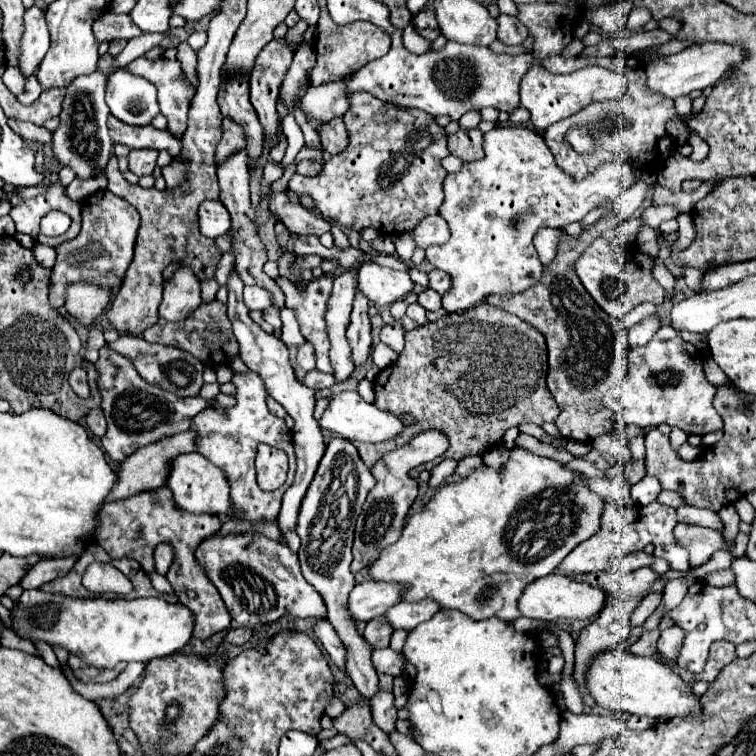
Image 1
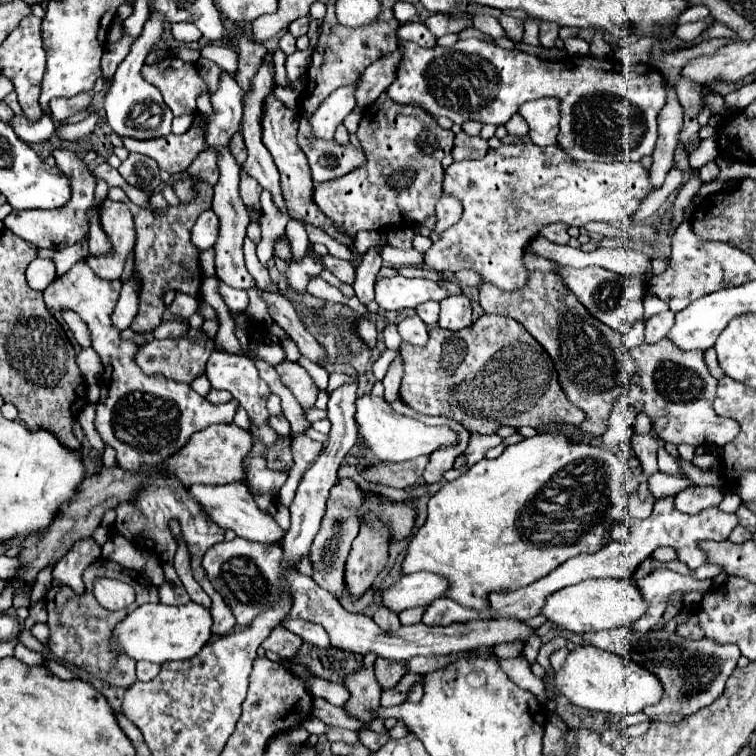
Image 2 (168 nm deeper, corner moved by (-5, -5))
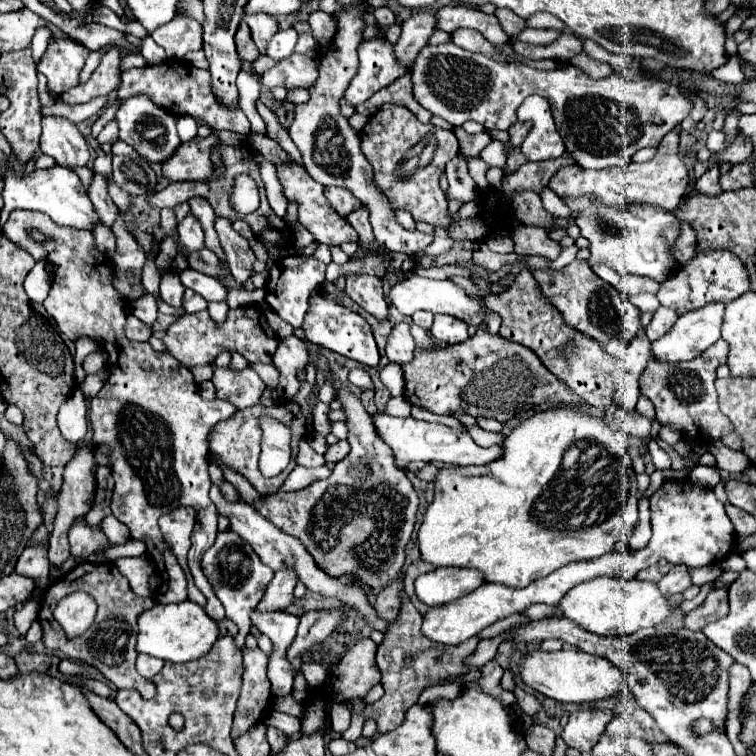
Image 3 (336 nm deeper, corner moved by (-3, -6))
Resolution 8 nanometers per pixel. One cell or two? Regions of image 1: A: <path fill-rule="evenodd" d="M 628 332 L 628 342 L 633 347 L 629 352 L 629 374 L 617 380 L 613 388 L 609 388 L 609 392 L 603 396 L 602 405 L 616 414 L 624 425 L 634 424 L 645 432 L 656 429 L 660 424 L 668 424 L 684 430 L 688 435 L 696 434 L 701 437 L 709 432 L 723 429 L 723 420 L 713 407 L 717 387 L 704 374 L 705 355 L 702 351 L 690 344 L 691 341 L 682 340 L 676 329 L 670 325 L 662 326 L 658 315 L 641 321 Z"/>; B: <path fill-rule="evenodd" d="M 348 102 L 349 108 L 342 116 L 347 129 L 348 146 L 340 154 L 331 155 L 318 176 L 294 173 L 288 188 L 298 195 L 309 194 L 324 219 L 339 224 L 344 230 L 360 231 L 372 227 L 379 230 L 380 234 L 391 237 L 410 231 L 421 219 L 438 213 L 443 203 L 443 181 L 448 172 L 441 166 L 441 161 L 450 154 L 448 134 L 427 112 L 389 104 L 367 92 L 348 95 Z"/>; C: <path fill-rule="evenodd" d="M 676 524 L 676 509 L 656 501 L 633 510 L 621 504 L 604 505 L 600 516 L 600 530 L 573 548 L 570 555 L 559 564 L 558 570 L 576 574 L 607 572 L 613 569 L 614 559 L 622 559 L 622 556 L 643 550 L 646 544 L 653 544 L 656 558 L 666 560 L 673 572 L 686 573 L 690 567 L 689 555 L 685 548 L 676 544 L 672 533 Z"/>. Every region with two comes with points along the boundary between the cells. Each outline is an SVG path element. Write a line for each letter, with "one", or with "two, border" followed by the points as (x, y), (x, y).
A: two, border (661, 325), (646, 343), (633, 348)
B: one
C: one

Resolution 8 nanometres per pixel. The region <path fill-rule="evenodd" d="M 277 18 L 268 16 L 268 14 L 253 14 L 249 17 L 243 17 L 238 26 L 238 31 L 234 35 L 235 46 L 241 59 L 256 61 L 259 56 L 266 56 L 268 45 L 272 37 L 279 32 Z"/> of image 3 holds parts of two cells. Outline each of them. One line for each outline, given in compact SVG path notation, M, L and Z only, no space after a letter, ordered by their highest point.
M253 14L243 17L243 20L249 26L251 38L259 50L259 56L266 56L272 37L279 32L277 18L268 14Z
M242 20L238 26L238 31L234 35L235 46L241 59L256 61L259 57L259 50L251 38L249 26Z

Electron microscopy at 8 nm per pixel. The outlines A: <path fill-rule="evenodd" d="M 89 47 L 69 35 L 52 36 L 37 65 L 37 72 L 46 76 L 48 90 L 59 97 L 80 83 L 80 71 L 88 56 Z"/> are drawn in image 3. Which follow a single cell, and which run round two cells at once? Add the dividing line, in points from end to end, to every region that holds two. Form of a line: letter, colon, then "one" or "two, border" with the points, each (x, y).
A: one

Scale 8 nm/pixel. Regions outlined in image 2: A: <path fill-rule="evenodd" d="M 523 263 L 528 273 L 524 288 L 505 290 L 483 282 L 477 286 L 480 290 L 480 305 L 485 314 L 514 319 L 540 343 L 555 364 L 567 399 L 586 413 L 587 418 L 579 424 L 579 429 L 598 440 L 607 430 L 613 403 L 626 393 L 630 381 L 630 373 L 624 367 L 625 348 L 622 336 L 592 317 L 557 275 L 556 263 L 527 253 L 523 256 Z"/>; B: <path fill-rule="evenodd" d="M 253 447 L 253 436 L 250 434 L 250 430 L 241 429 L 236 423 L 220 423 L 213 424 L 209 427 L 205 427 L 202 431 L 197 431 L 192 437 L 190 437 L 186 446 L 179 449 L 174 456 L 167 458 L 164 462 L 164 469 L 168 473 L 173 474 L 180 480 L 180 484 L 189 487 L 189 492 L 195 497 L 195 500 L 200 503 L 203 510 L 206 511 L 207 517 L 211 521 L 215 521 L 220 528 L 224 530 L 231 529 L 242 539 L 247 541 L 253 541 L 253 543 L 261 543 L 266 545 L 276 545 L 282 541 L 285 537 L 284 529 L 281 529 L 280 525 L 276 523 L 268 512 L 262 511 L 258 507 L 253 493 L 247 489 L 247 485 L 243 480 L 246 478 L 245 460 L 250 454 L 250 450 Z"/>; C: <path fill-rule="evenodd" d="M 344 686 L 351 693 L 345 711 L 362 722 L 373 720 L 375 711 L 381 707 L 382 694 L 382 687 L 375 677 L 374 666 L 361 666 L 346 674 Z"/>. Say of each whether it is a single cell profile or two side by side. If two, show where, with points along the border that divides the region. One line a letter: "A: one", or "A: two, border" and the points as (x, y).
A: one
B: two, border (242, 482), (238, 480), (223, 484), (195, 483), (189, 487)
C: one

